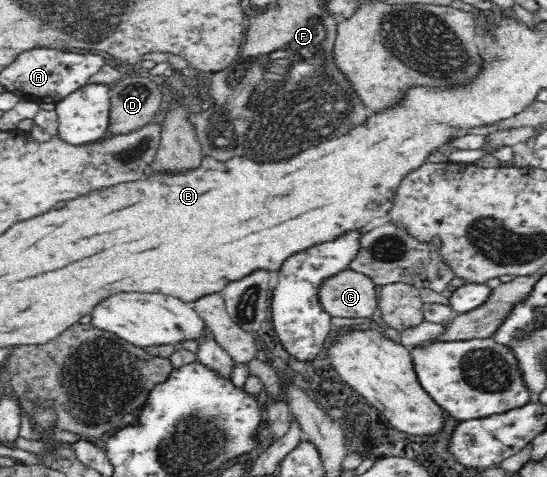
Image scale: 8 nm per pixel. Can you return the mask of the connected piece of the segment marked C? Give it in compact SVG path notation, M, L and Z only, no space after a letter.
M344 269L319 287L324 312L338 318L373 318L379 308L378 286L370 277Z

